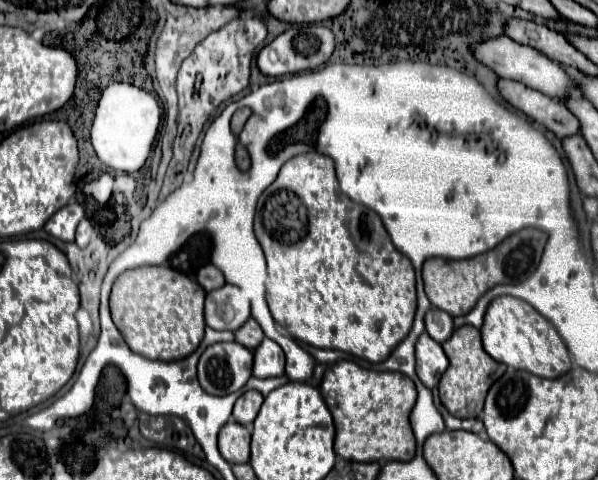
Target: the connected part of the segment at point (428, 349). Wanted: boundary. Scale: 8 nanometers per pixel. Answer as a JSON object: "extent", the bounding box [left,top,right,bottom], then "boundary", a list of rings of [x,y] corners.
{"extent":[415,333,449,389],"boundary":[[[427,333],[419,337],[415,349],[417,349],[417,375],[425,387],[433,389],[439,383],[445,369],[449,367],[449,359],[441,349],[441,345],[433,341]]]}

